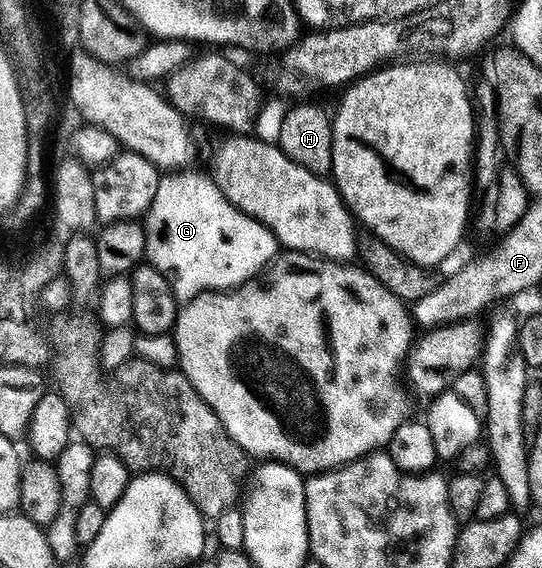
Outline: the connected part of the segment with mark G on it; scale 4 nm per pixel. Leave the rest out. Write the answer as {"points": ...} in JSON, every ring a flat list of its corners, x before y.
{"points":[[174,172,163,177,156,200,144,219,146,233,145,261,155,266,170,282,174,297,185,304,202,294,237,290,245,282,259,277,279,257,278,237,255,218,249,218,227,200,213,177,202,174]]}

